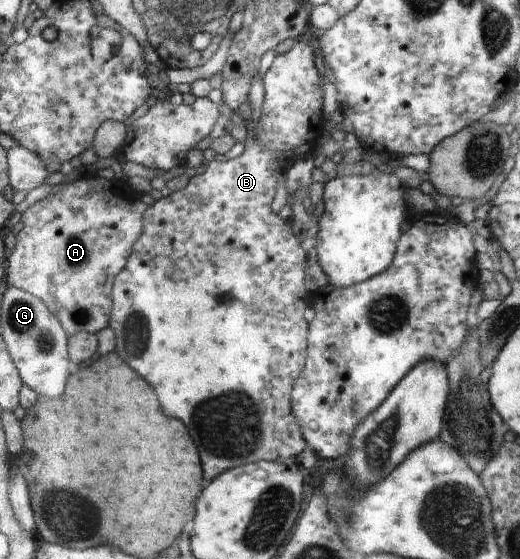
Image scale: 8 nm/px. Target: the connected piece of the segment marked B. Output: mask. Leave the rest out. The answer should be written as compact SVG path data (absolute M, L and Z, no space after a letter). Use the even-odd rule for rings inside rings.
M302 40L295 43L287 53L275 57L269 71L263 75L264 99L261 105L259 127L251 126L249 135L244 141L245 151L226 161L214 160L205 169L202 169L182 191L173 192L165 198L156 201L146 212L145 229L139 245L135 245L135 257L131 257L131 265L127 265L127 273L118 278L114 288L114 313L110 327L115 329L117 335L116 352L143 377L147 377L155 389L159 389L159 397L163 407L171 417L179 417L187 421L195 443L199 445L199 453L205 465L205 477L215 479L223 471L227 472L237 465L256 463L266 460L283 465L300 465L303 453L307 453L307 443L299 431L299 425L291 413L291 391L295 379L303 372L307 358L307 337L310 336L311 321L307 321L307 309L311 309L314 294L305 289L305 269L307 269L307 249L303 249L305 235L295 233L295 225L287 211L281 207L285 196L285 173L293 165L295 159L306 157L315 149L315 141L320 139L322 132L330 123L327 115L327 74L319 69L319 55L316 45L311 41Z

